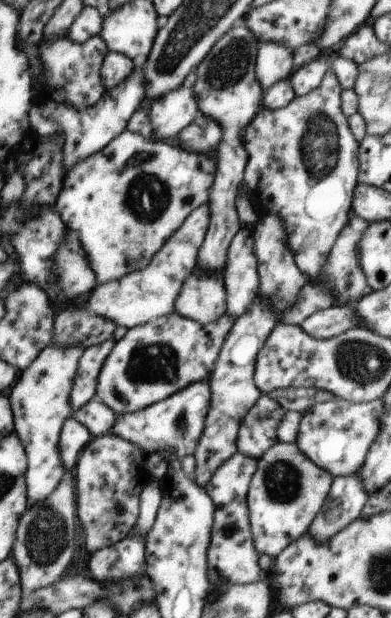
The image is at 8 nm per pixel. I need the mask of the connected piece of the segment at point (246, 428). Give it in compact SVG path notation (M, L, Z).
M260 396L258 402L250 408L250 412L246 414L246 418L242 420L242 424L238 428L238 438L236 438L236 448L238 450L236 452L244 454L248 458L260 460L278 442L278 426L282 422L284 414L286 414L286 410L278 402L274 402L274 398Z

